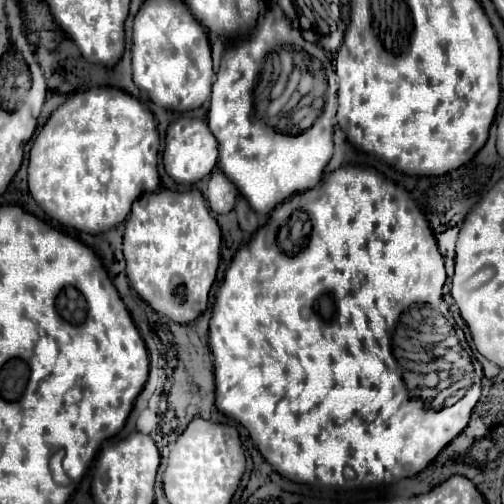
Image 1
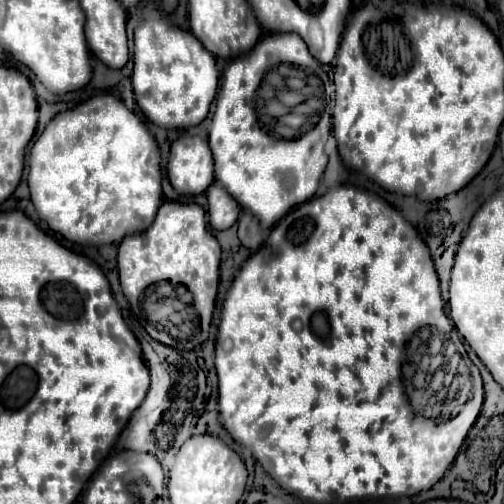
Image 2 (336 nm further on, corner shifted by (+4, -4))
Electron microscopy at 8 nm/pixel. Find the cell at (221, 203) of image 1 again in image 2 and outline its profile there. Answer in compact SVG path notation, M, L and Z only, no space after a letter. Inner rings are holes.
M213 183L207 189L207 199L209 199L209 225L215 231L225 231L229 229L237 217L241 207L237 205L237 201L223 189L223 185Z

